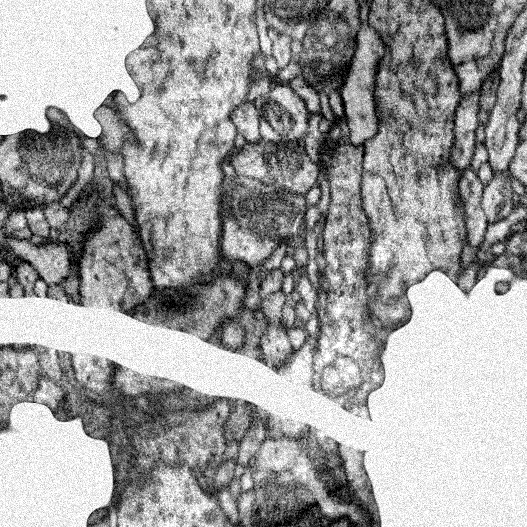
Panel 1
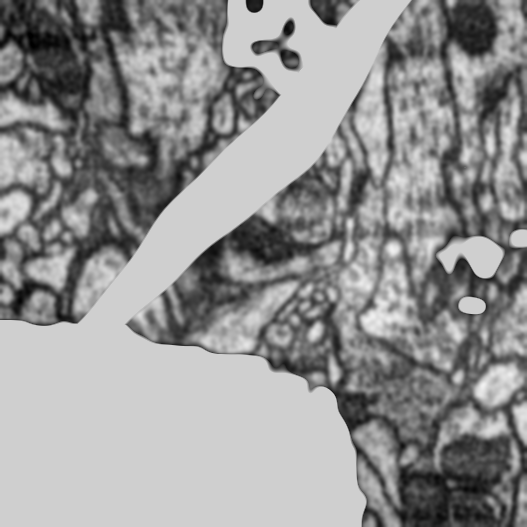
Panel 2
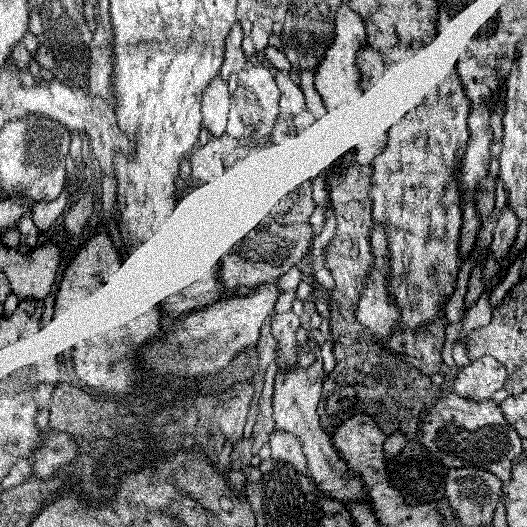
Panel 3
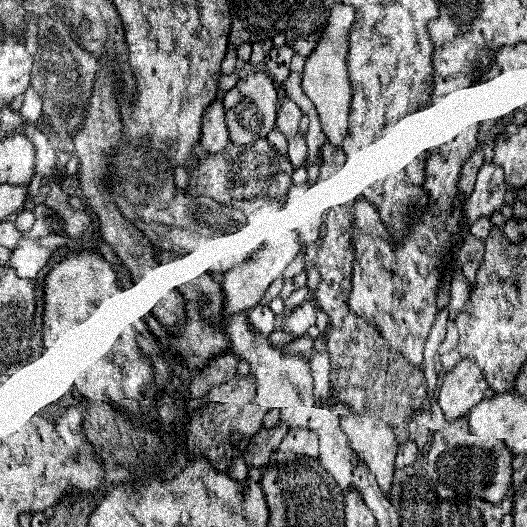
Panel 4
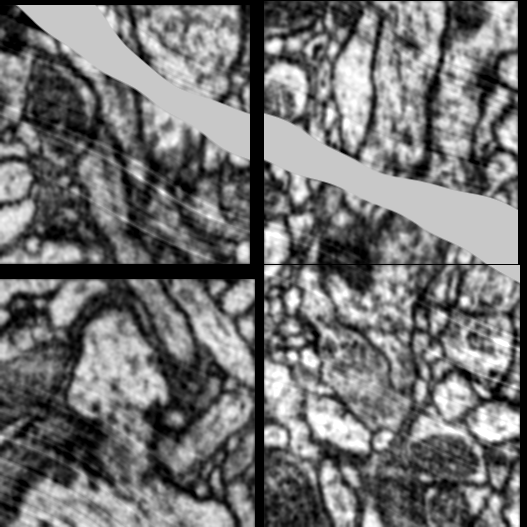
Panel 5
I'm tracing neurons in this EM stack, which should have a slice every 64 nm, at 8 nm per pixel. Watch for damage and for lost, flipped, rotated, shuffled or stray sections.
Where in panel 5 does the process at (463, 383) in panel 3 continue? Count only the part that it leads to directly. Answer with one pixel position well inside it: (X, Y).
(451, 398)

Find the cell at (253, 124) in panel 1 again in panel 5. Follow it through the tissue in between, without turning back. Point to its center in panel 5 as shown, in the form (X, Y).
(214, 154)

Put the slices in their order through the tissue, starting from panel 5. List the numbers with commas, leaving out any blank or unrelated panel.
5, 4, 2, 3, 1

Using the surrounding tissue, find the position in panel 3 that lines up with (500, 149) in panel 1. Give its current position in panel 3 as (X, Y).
(515, 156)

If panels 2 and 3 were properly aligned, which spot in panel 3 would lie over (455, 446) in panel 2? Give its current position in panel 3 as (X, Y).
(446, 434)

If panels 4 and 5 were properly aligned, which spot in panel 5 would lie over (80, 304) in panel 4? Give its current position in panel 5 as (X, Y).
(106, 354)

